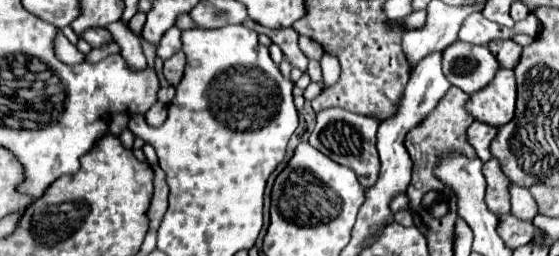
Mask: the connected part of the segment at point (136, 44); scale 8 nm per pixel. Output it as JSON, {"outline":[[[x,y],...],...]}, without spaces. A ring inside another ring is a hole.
{"outline":[[[120,21],[110,23],[110,27],[106,27],[106,29],[116,39],[116,43],[122,47],[122,57],[126,59],[128,67],[132,71],[142,71],[146,67],[146,57],[142,53],[140,39],[124,23],[120,23]]]}

